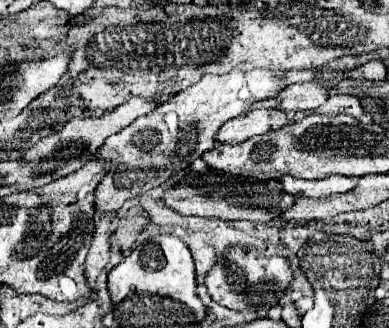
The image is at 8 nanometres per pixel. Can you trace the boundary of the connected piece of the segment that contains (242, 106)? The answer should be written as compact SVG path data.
M232 70L224 76L206 74L198 84L170 96L150 114L136 118L134 124L112 134L94 154L98 162L110 162L108 174L96 186L96 208L106 214L114 214L126 200L156 188L180 170L186 170L196 158L216 146L214 136L224 122L248 112L254 102L266 100L284 88L278 76L284 76L284 72Z

